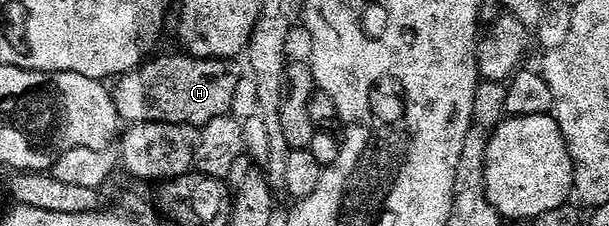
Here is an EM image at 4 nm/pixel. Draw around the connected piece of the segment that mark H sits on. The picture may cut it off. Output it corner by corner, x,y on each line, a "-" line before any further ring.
189,53
145,61
117,76
110,87
119,120
132,123
201,125
231,110
238,91
238,71
225,59
199,59

